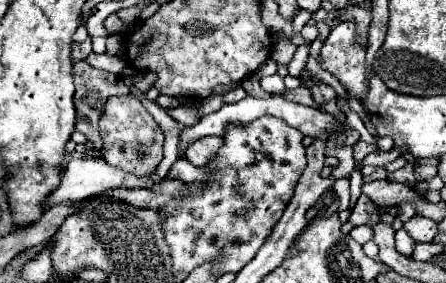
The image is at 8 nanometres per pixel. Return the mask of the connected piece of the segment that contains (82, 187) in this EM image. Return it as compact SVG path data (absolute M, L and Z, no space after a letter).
M78 158L68 162L68 168L60 174L60 186L48 196L48 204L60 204L60 202L78 202L84 198L90 198L102 190L110 188L142 188L144 182L148 182L152 176L138 178L134 174L122 172L120 168L110 166L102 158Z

